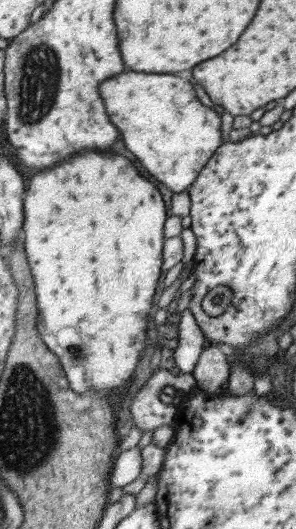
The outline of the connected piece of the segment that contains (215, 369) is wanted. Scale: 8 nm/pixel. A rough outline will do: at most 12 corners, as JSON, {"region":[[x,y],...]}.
{"region":[[208,344],[194,367],[197,387],[222,392],[228,387],[228,359]]}

